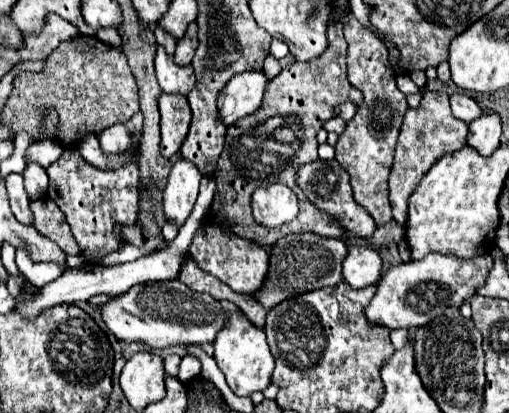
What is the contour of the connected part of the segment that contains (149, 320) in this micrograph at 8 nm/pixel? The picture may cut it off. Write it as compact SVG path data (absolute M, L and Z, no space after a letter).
M159 282L159 284L147 284L147 286L135 286L125 294L115 296L107 304L101 306L103 320L107 328L125 342L145 342L151 348L169 348L173 344L205 344L213 342L217 332L223 330L223 324L227 324L227 312L221 308L221 302L211 298L209 294L193 292L183 282Z

